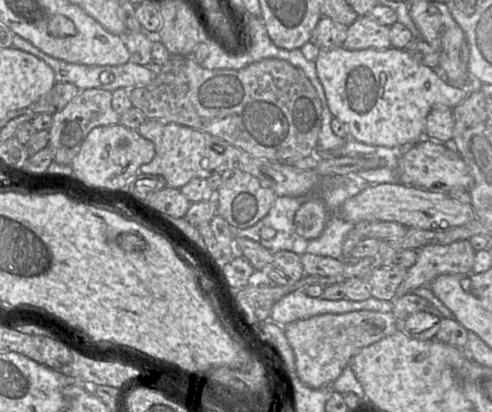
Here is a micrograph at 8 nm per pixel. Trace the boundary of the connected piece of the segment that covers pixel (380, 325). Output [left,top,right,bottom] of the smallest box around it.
[282,310,399,389]

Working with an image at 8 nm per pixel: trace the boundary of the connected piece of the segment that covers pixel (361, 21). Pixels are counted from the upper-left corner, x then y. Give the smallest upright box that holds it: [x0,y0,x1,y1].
[342,15,391,50]

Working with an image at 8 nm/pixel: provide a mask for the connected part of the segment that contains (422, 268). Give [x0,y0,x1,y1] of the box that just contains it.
[396,240,476,297]

